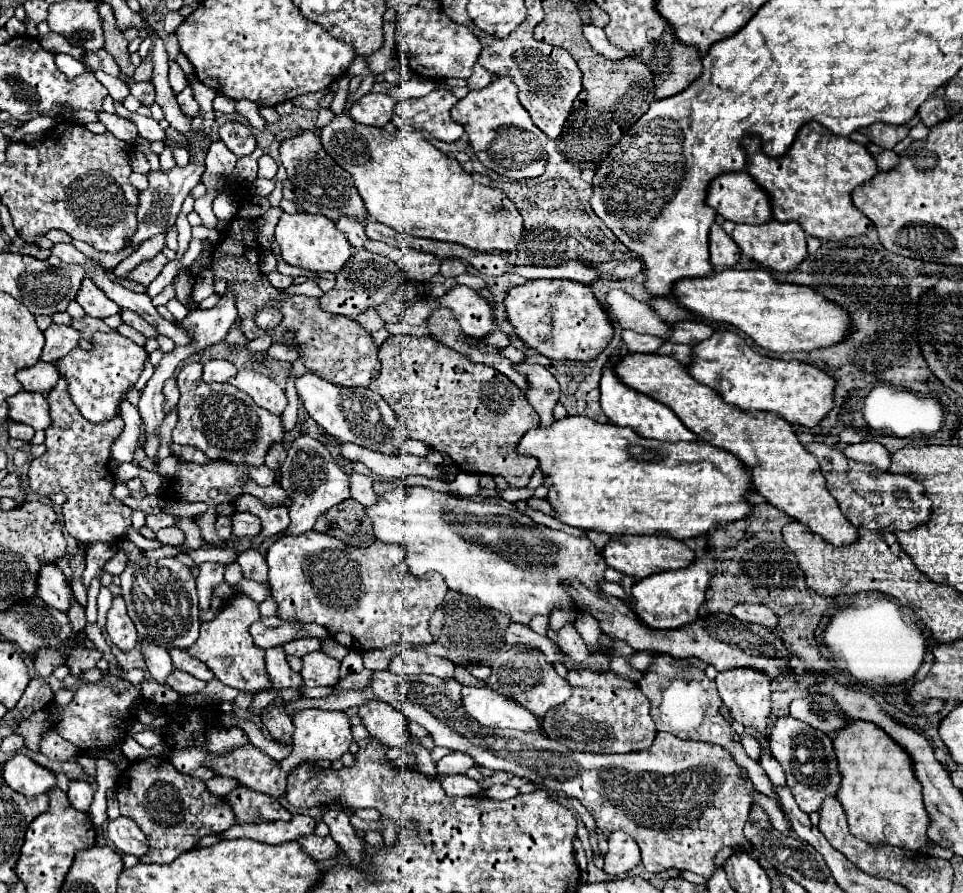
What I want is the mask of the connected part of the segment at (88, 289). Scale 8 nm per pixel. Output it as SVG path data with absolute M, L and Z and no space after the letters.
M83 279L81 283L81 291L77 293L77 299L75 299L87 315L91 317L109 317L109 315L115 315L115 313L121 313L119 305L113 303L97 285L91 283L91 279Z

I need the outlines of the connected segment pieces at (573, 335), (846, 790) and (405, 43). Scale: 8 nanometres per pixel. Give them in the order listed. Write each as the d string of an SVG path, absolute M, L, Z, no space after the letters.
M539 279L513 287L505 299L507 319L517 335L549 359L593 361L613 339L613 323L593 291L575 281Z
M851 721L833 737L833 751L839 761L841 783L837 801L841 803L851 833L871 845L893 845L919 851L929 845L929 817L921 797L921 785L913 775L913 763L907 753L869 721Z
M411 7L409 13L401 21L397 21L395 39L399 53L407 57L413 73L427 79L469 79L473 73L473 65L481 53L481 43L469 31L469 27L451 21L441 9L427 11L421 7Z

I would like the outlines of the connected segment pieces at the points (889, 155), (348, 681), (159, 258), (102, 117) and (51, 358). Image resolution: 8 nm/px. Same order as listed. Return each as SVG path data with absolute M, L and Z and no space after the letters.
M867 143L865 147L867 147L867 151L875 157L875 161L877 161L877 169L879 169L879 171L893 169L893 167L897 165L897 161L899 161L899 155L897 155L895 151L889 151L889 149L879 149L879 147L875 147L873 143Z
M365 669L361 673L349 673L347 677L343 677L339 683L337 683L337 689L361 689L365 687L369 681L371 681L371 671Z
M157 253L155 259L143 261L135 271L131 271L131 273L129 273L129 279L139 281L139 283L143 283L143 285L149 285L149 283L161 273L161 269L163 269L165 263L167 263L165 255L163 255L163 253Z
M105 111L99 113L99 121L107 127L107 131L111 135L117 135L117 139L123 139L125 143L135 143L135 139L137 139L137 127L135 127L133 121L123 119L119 115L105 113Z
M49 325L49 329L45 331L45 347L41 359L47 363L55 363L77 347L79 337L81 333L75 331L71 325Z

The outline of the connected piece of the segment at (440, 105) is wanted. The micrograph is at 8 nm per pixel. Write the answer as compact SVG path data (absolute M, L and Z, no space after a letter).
M435 89L425 97L397 103L393 121L399 129L413 127L415 131L431 133L439 141L453 143L465 133L463 127L449 117L449 111L455 103L457 97L451 91Z

